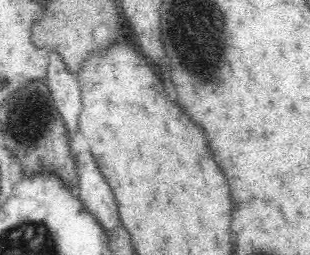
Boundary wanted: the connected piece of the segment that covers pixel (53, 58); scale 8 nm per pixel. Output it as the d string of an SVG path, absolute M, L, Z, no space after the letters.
M51 51L49 60L46 84L52 90L54 104L64 119L64 124L68 129L68 138L72 140L78 131L81 111L81 92L77 75L66 68L66 63L58 51Z

